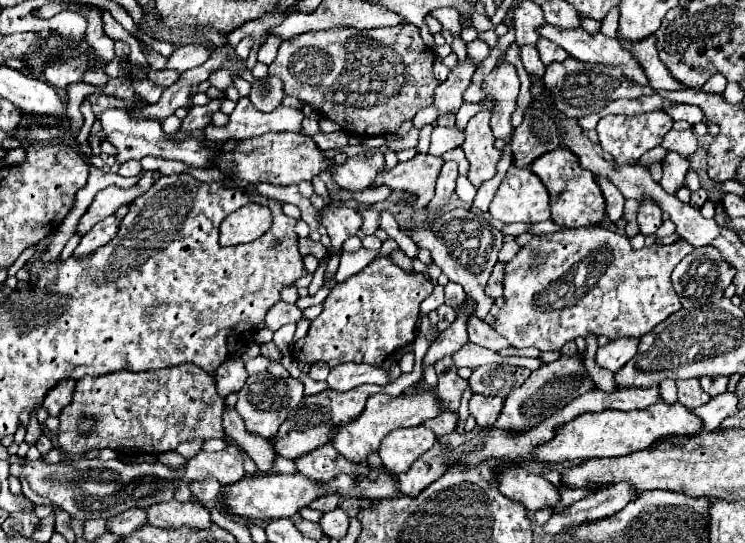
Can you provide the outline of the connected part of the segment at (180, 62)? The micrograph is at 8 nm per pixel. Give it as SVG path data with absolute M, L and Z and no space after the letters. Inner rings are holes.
M190 43L184 47L178 47L172 57L168 59L168 69L176 69L180 73L202 65L210 55L212 55L212 45L204 45L204 43Z

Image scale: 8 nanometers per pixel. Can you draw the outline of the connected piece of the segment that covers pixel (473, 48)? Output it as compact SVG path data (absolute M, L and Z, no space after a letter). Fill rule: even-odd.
M474 39L466 47L468 47L468 57L472 57L472 61L476 61L476 65L480 65L484 61L484 57L488 57L488 53L490 53L490 47L482 39Z

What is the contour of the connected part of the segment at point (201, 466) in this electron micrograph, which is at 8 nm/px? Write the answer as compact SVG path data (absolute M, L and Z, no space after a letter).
M226 447L220 453L206 453L200 451L196 457L192 457L186 465L184 481L192 483L194 479L202 477L216 477L220 485L230 485L236 483L244 477L244 467L242 467L242 455L238 453L236 447Z

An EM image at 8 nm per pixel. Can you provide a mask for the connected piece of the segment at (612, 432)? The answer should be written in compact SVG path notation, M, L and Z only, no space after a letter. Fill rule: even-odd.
M658 401L654 405L650 405L648 409L640 409L640 411L600 411L600 413L584 413L580 417L576 417L574 421L570 421L568 425L564 425L564 429L560 429L560 433L548 443L548 445L540 445L540 449L532 451L532 457L528 459L538 459L544 463L560 463L566 459L572 461L586 461L592 457L620 457L620 455L628 455L640 449L648 449L652 443L662 441L670 435L684 435L684 437L694 437L702 433L702 421L700 417L696 417L690 409L686 409L680 403L668 405L664 401Z

